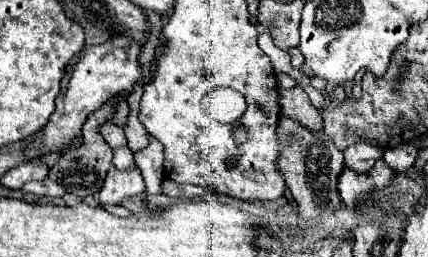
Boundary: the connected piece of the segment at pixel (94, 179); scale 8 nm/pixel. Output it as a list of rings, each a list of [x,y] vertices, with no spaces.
[[[114,96],[112,100],[108,100],[98,112],[92,112],[92,114],[86,118],[86,122],[84,122],[84,126],[82,126],[82,130],[84,130],[84,134],[82,134],[82,144],[80,144],[78,148],[66,150],[66,152],[50,166],[48,178],[54,180],[54,182],[58,182],[60,186],[64,186],[66,192],[72,192],[72,194],[76,194],[76,196],[80,196],[80,198],[86,198],[86,196],[96,194],[96,192],[100,190],[100,186],[104,184],[106,172],[108,172],[108,168],[110,168],[110,164],[112,164],[112,150],[110,150],[110,146],[104,142],[102,134],[96,130],[96,126],[100,126],[100,122],[104,122],[104,118],[108,118],[108,110],[112,110],[112,102],[116,102],[116,96]]]

